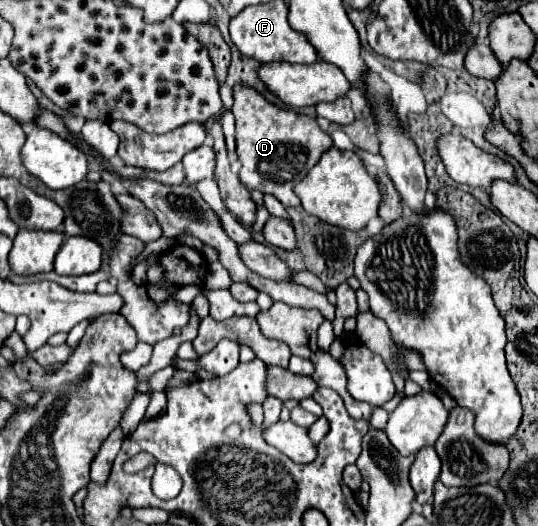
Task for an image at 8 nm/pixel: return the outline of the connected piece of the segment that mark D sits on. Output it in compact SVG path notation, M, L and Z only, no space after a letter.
M242 84L234 86L232 114L236 118L236 152L242 164L240 182L262 194L274 194L284 206L298 206L300 198L294 194L294 186L332 146L332 138L320 130L314 118L278 108L260 92Z

